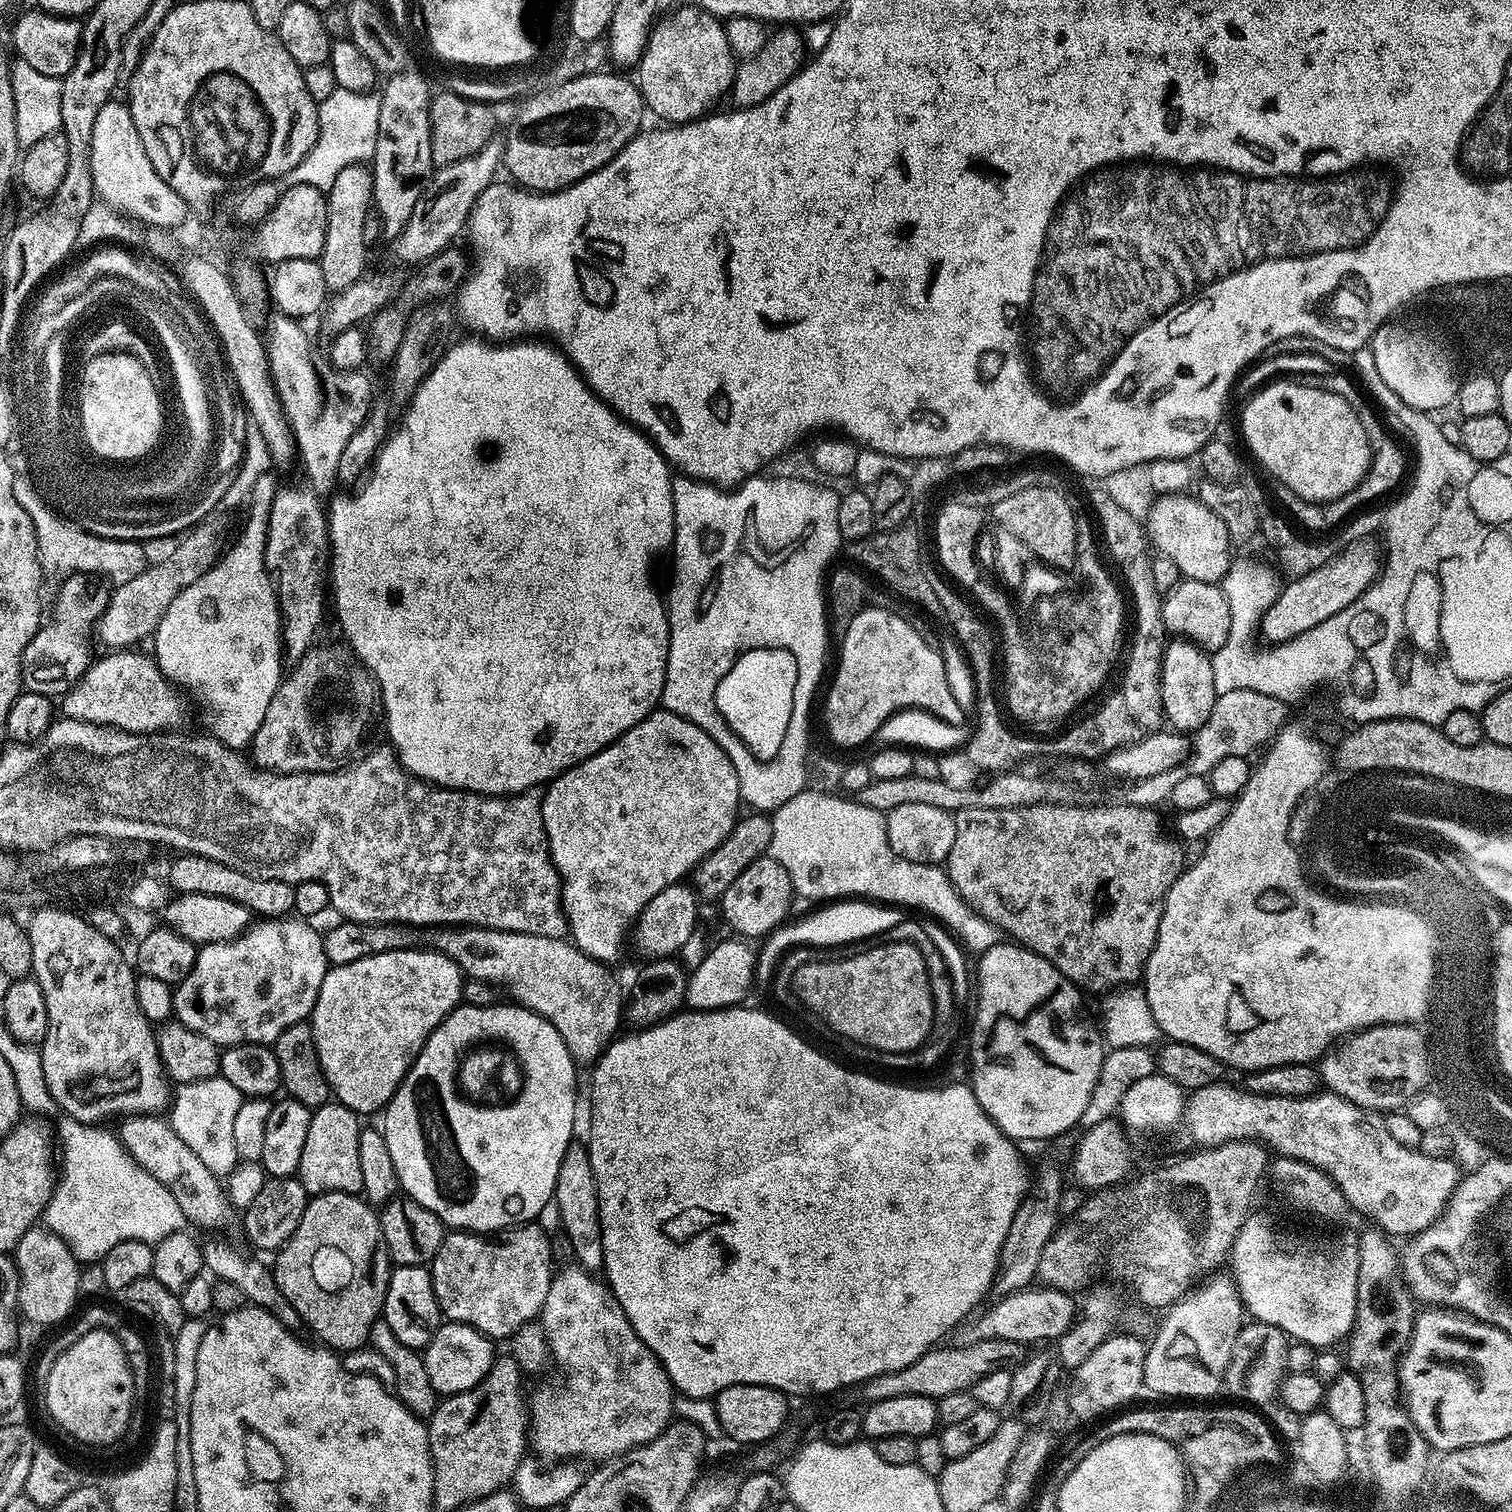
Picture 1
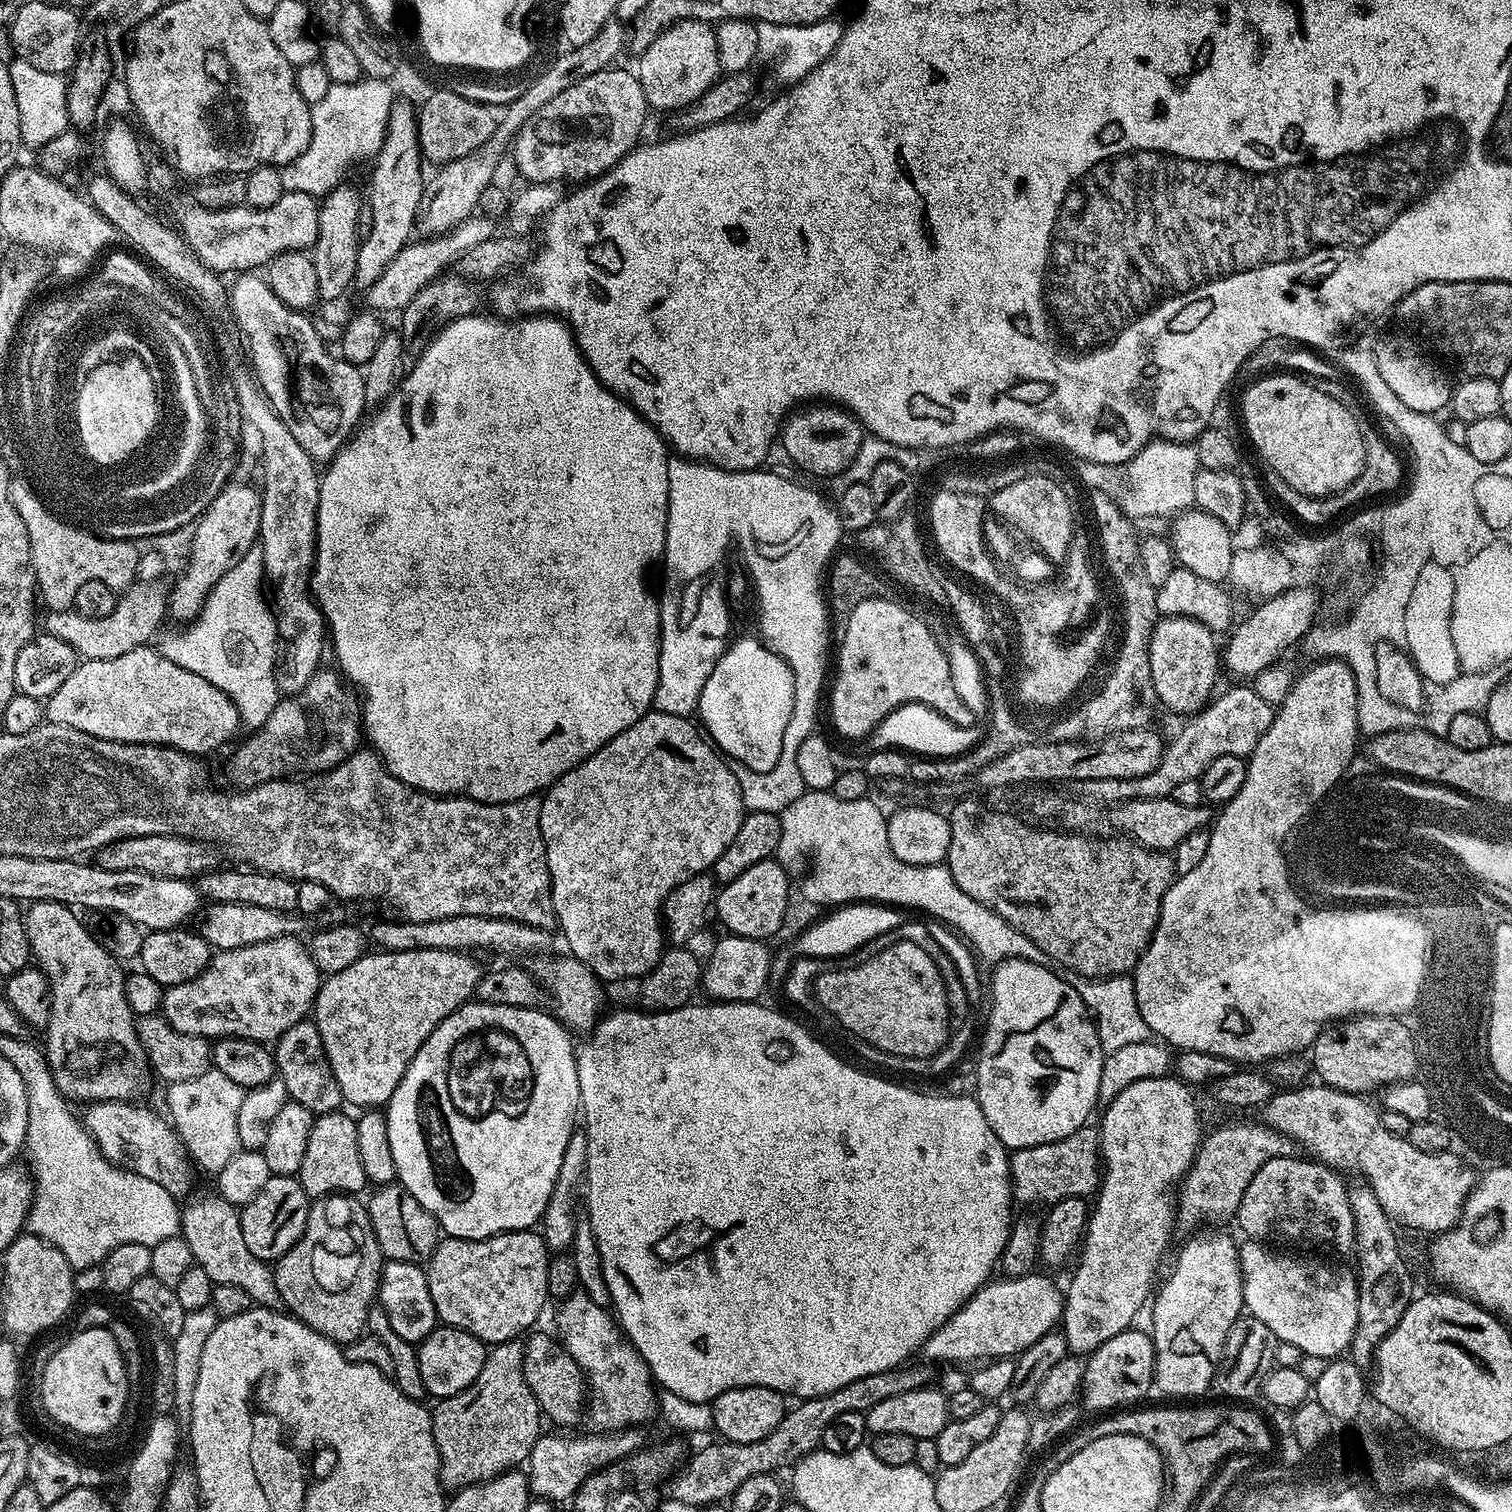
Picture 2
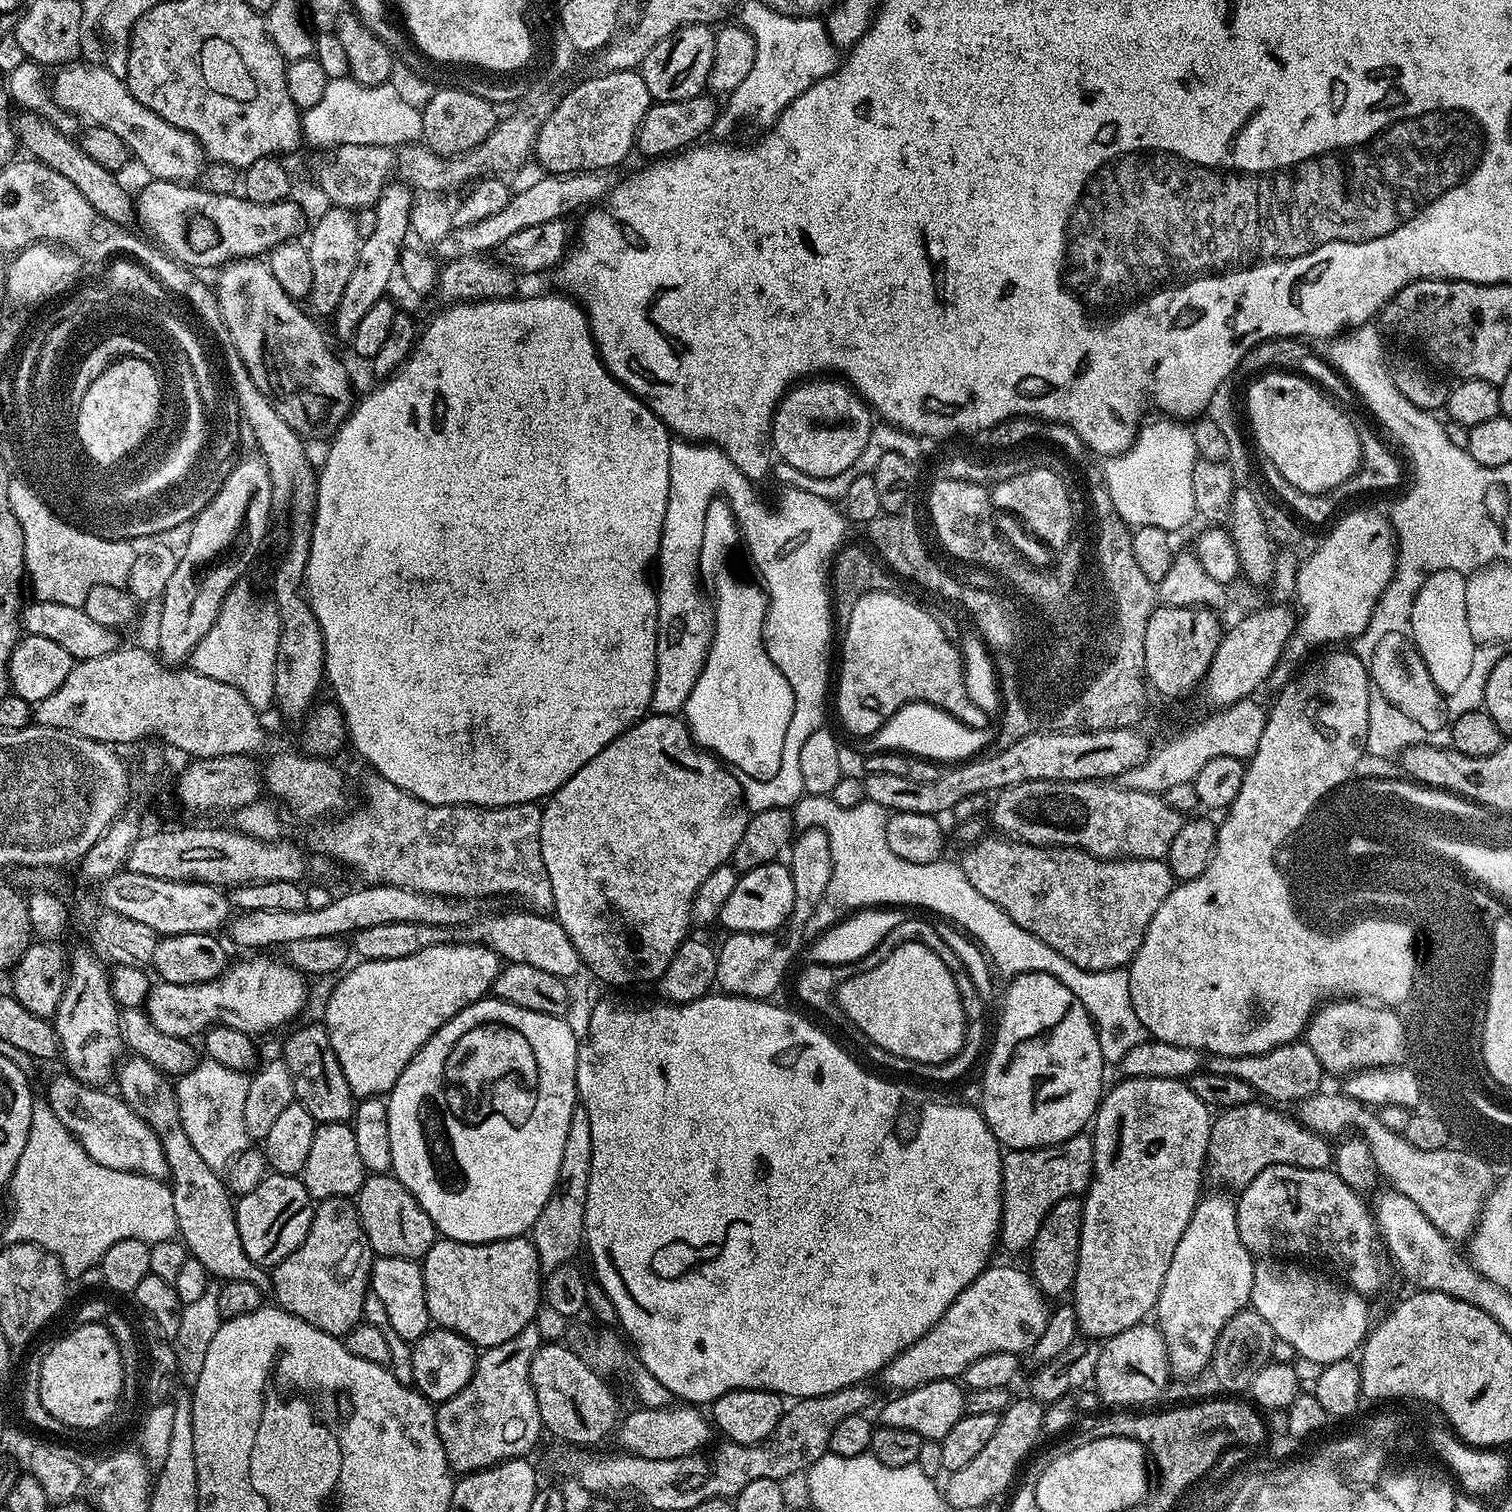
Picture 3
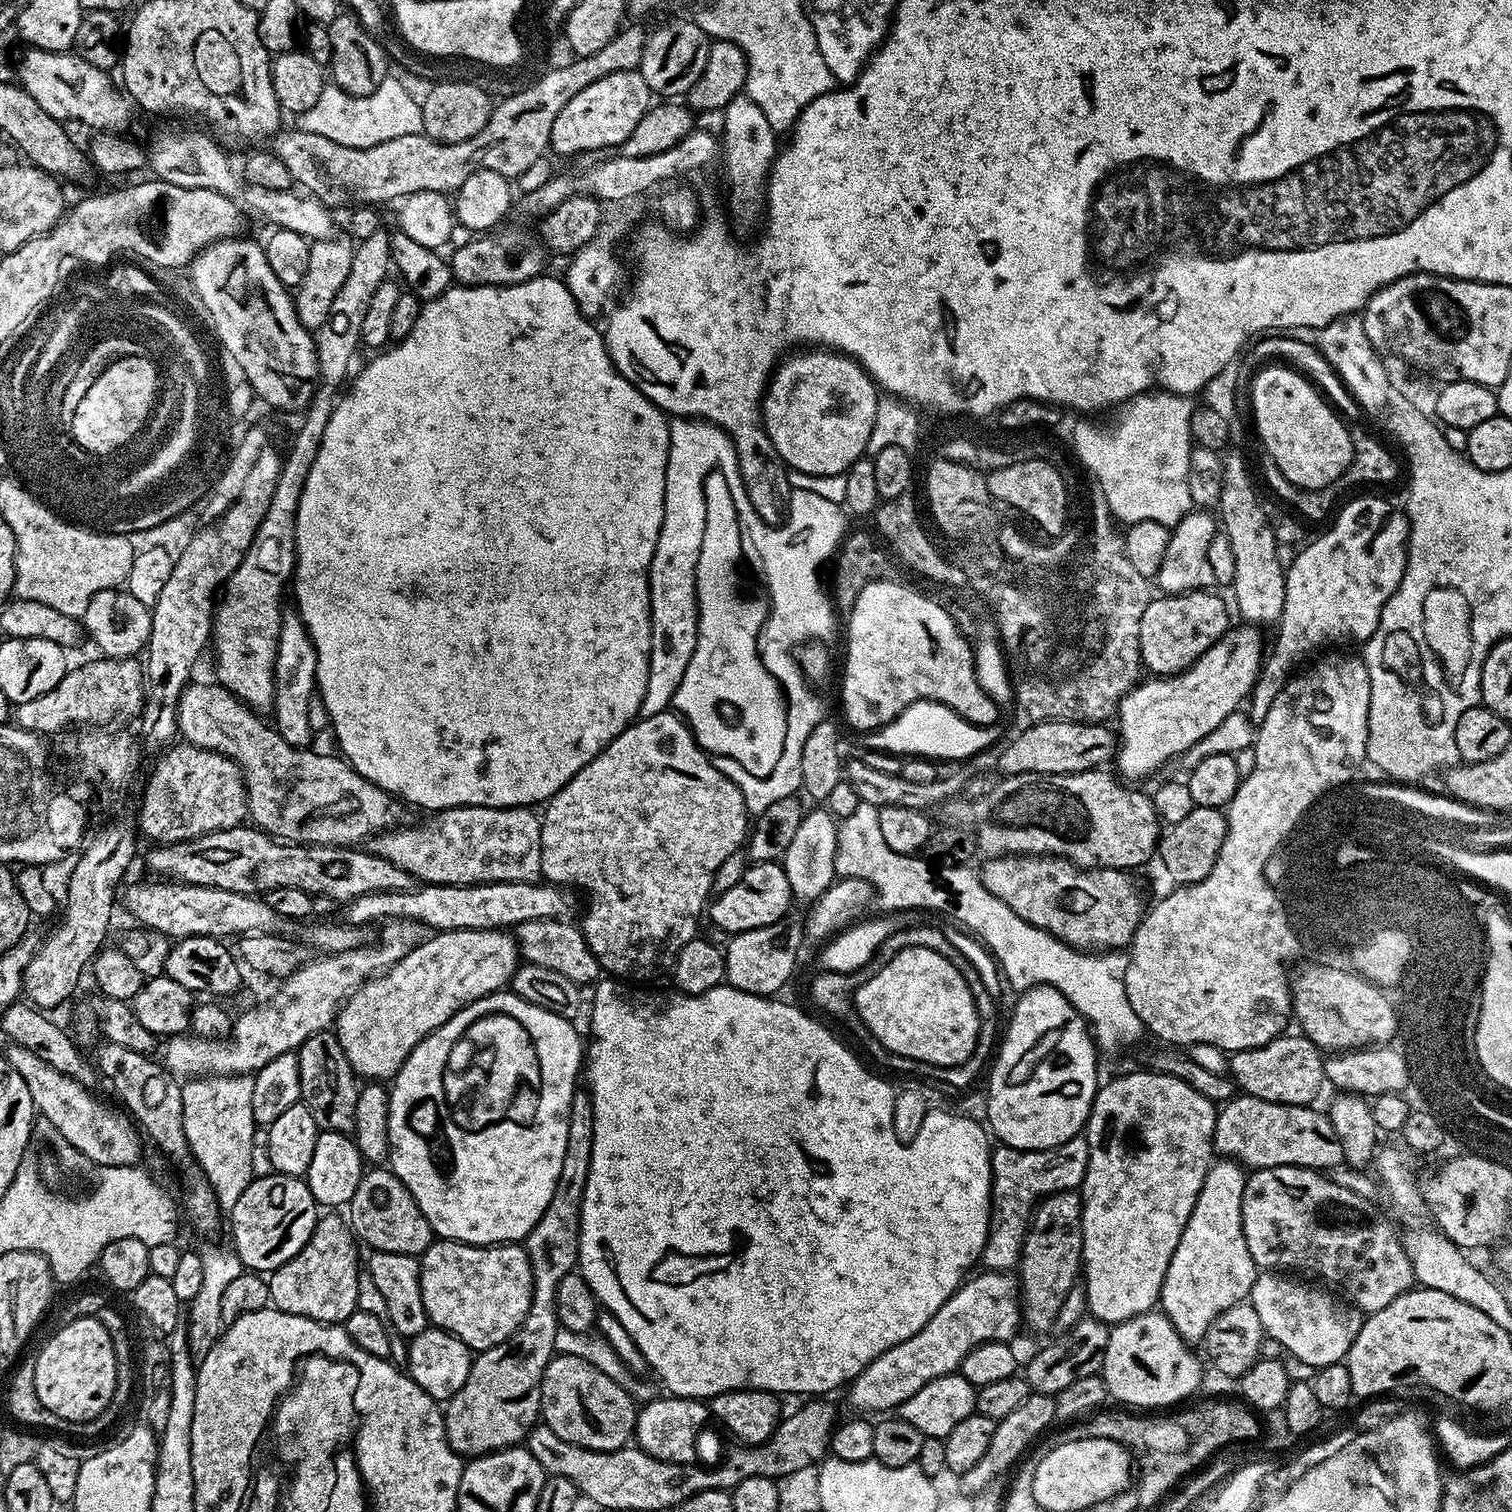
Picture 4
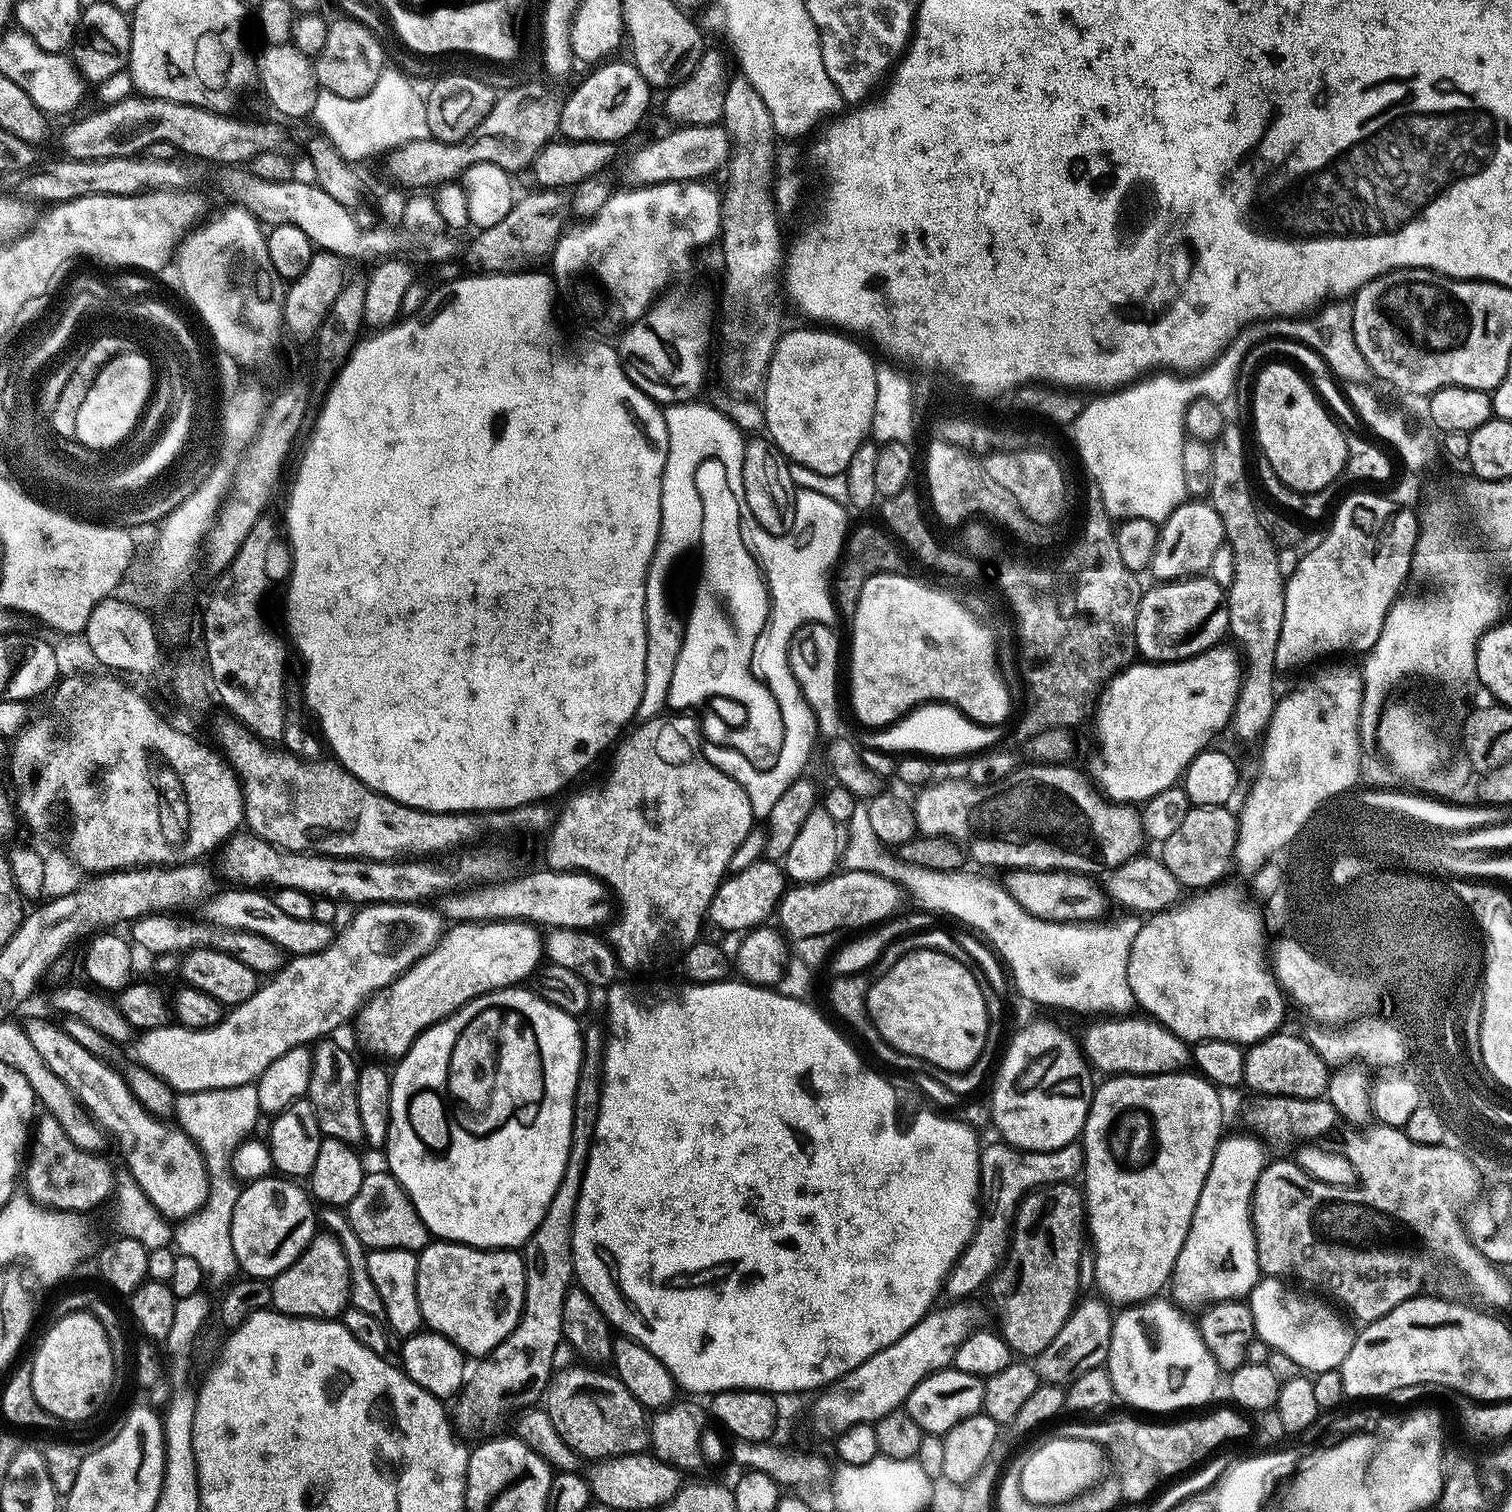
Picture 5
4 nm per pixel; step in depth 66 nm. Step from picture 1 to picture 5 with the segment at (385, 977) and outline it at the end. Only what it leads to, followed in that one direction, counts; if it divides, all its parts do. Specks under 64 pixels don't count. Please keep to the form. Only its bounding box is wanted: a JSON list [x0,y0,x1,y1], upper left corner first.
[354,920,542,1058]

